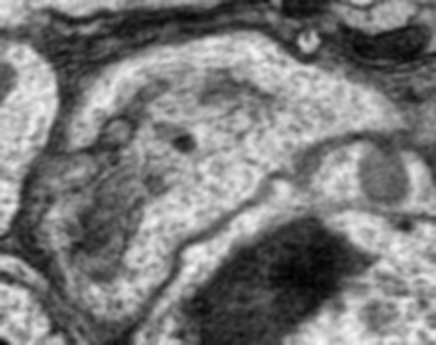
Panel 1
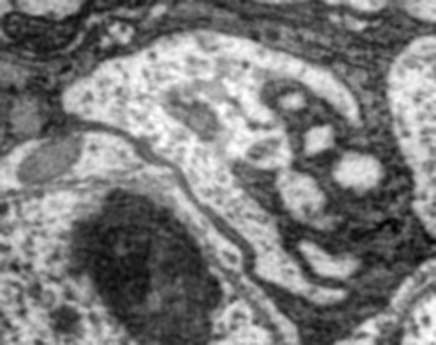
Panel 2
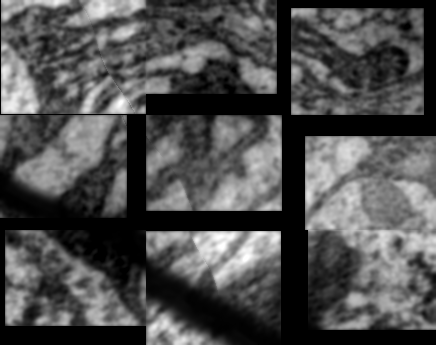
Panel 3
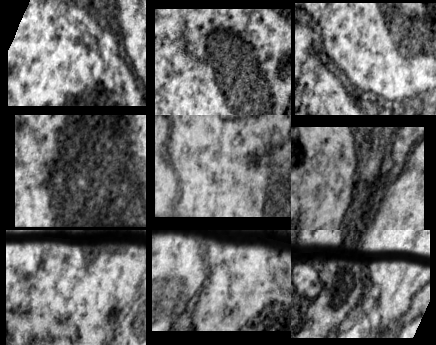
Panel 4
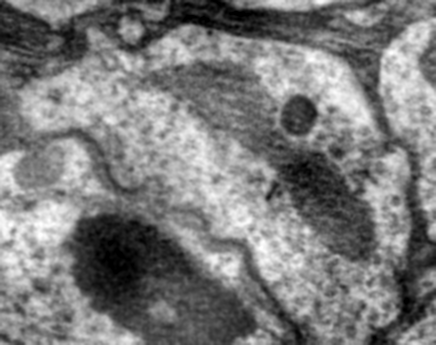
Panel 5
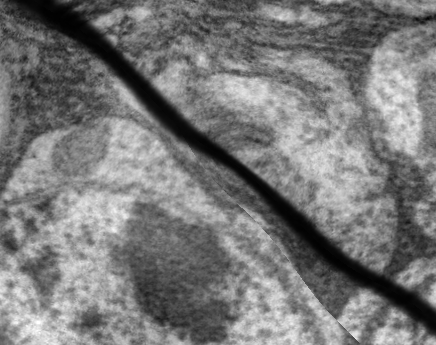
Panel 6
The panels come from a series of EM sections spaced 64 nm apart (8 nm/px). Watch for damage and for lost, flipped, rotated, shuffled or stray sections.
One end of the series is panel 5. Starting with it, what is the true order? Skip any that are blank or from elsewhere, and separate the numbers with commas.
5, 4, 1, 2, 3, 6

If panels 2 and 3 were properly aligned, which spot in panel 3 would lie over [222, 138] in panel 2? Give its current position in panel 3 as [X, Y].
[204, 148]

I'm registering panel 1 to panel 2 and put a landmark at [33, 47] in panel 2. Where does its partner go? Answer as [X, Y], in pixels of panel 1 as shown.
[397, 60]

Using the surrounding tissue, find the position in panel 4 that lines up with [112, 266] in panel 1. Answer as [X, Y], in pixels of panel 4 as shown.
[183, 55]

